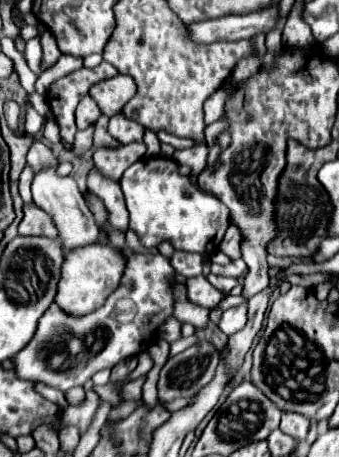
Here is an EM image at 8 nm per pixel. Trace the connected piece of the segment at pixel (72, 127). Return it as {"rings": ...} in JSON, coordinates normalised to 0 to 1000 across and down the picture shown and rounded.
{"rings":[[[301,133],[283,151],[230,151],[212,155],[177,173],[165,173],[147,190],[142,190],[142,230],[147,243],[171,274],[177,274],[177,295],[195,313],[212,315],[218,295],[224,295],[224,265],[218,265],[218,243],[230,221],[265,199],[265,190],[301,173],[324,173],[336,168],[348,155]]]}

